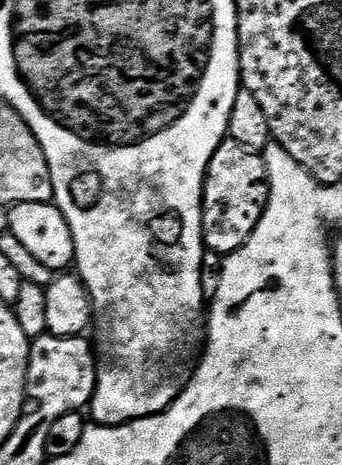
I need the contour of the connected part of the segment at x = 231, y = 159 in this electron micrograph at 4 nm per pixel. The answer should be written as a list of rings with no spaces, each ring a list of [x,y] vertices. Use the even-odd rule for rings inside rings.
[[[225,137],[214,157],[210,157],[208,172],[204,175],[202,229],[205,248],[222,257],[242,249],[242,245],[250,241],[250,233],[258,229],[258,221],[262,221],[262,213],[266,213],[269,197],[270,185],[263,154]]]

